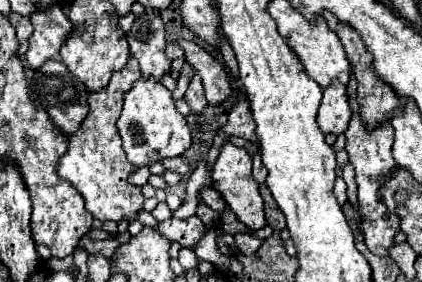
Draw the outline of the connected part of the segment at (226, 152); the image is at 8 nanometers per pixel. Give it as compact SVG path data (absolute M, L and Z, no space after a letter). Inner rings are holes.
M225 143L221 147L221 155L219 155L219 159L217 159L215 167L213 167L211 179L213 179L213 189L219 191L225 197L229 209L237 215L237 219L249 231L259 231L259 229L263 229L267 225L265 213L263 213L263 199L259 195L259 187L257 187L255 179L251 177L251 157L247 155L245 149L235 147L233 143Z

